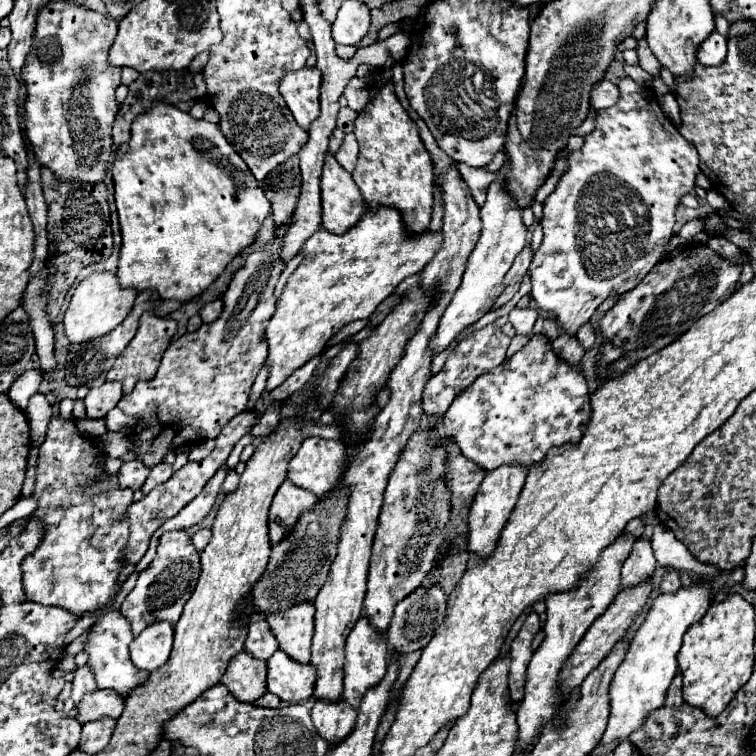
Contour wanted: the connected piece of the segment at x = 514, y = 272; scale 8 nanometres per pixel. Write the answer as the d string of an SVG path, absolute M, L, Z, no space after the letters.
M526 246L518 256L516 256L516 260L514 260L514 264L512 264L512 268L510 268L510 272L506 274L506 284L510 282L510 280L514 280L514 278L518 278L518 276L524 276L526 274L526 270L528 270L528 266L530 266L530 262L532 262L532 256L534 256L534 252L532 252L532 248L530 246Z

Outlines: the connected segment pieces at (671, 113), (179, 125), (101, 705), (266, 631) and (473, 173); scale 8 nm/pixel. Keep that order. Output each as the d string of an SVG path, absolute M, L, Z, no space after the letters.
M666 94L664 98L660 98L660 104L662 104L662 110L664 114L674 122L674 124L680 124L680 114L678 114L678 102L674 98L674 94Z
M166 102L148 106L134 120L130 142L116 152L112 162L112 178L122 230L118 260L120 286L156 290L162 300L192 300L202 294L226 264L252 244L264 218L272 212L264 190L224 138L218 124L196 120Z
M92 690L86 692L80 700L80 704L76 704L76 720L80 724L86 724L90 720L100 720L100 718L120 718L124 710L124 700L110 690Z
M260 614L252 616L244 650L256 658L262 658L262 660L268 660L278 650L278 642L272 636L270 626L266 624L264 616L260 616Z
M456 164L462 178L466 180L474 200L478 202L478 206L484 204L486 200L486 192L488 192L488 186L496 180L496 172L486 172L486 170L476 170L476 168L468 168L466 164Z

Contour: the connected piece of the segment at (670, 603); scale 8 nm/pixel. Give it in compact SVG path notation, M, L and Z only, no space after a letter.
M712 580L692 582L690 588L680 588L674 594L660 594L646 614L646 620L632 638L626 660L614 674L610 684L610 720L600 744L626 740L638 730L654 708L660 708L666 700L666 690L678 672L676 654L682 646L682 636L692 622L698 622L712 604Z

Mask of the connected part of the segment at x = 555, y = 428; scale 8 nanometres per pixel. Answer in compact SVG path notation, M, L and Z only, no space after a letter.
M538 334L512 358L480 374L456 396L442 424L444 434L456 440L468 460L484 472L492 472L504 464L532 468L544 460L552 446L576 444L588 416L590 392L582 366L568 366L554 354L550 340Z

